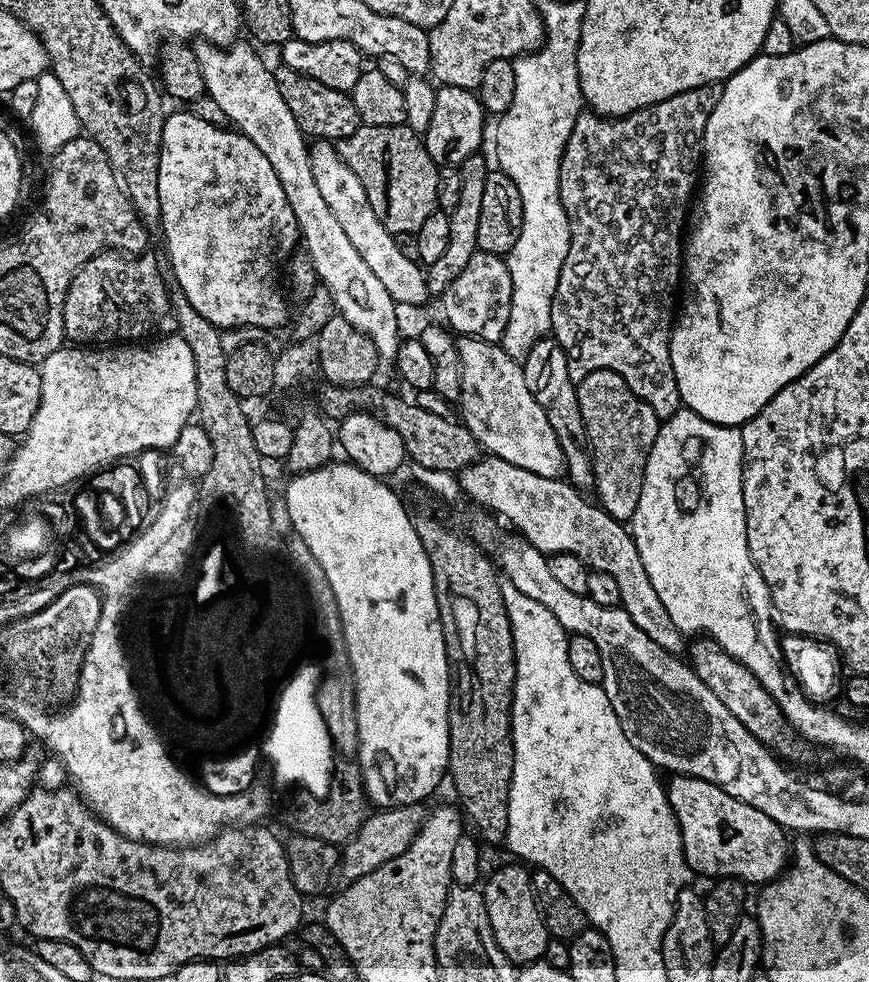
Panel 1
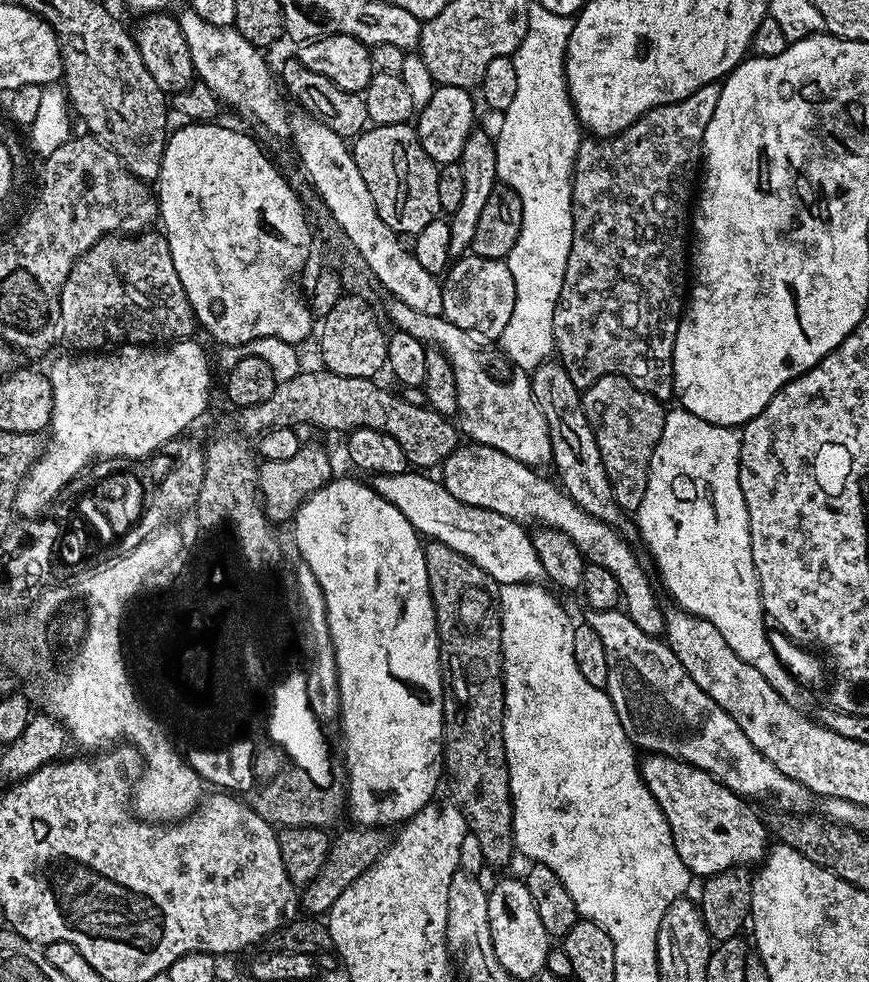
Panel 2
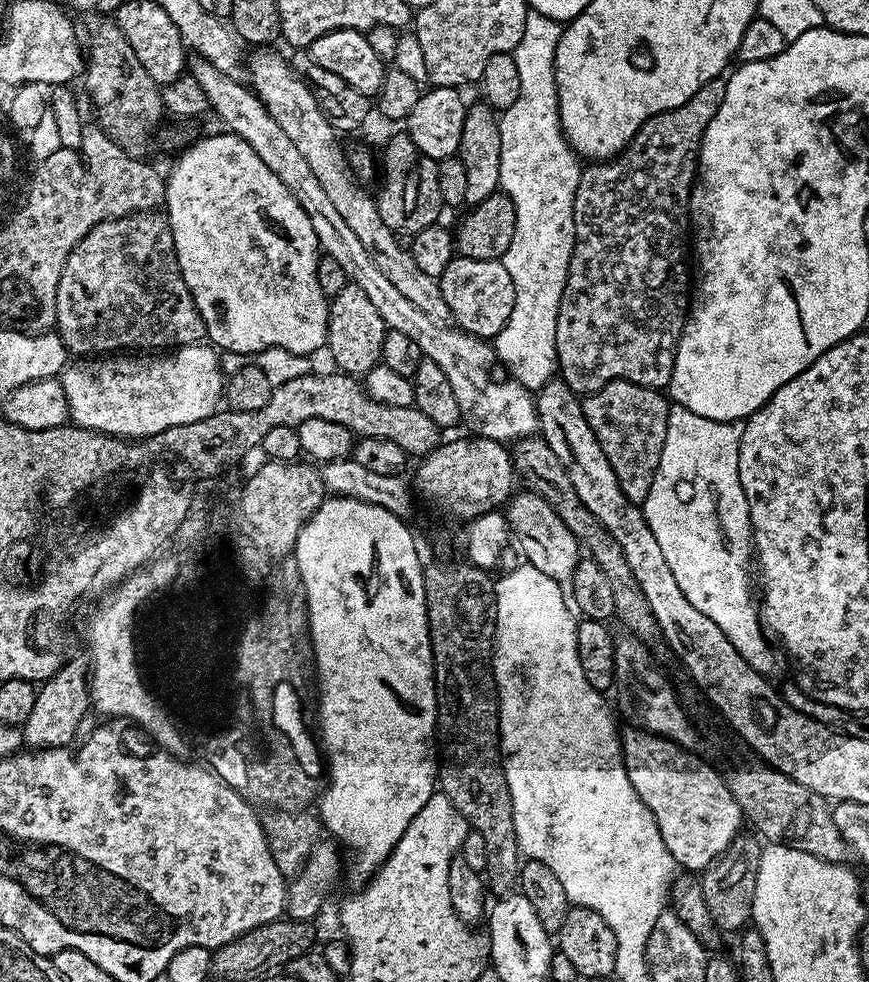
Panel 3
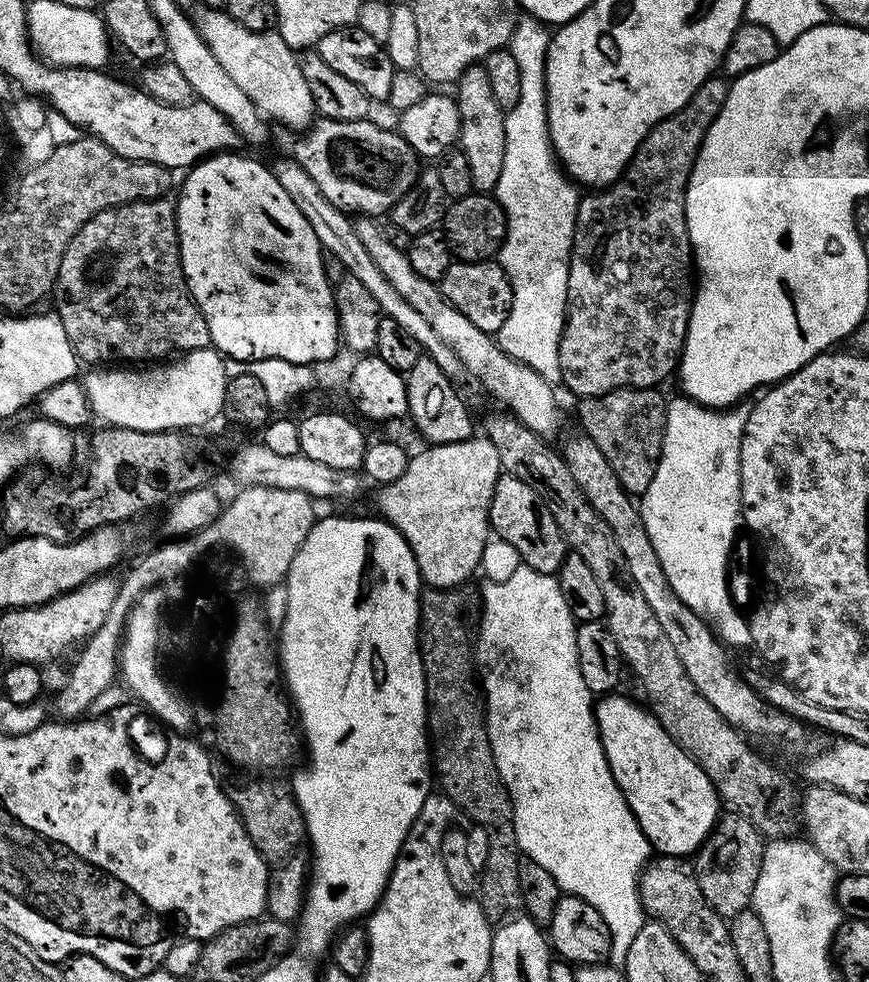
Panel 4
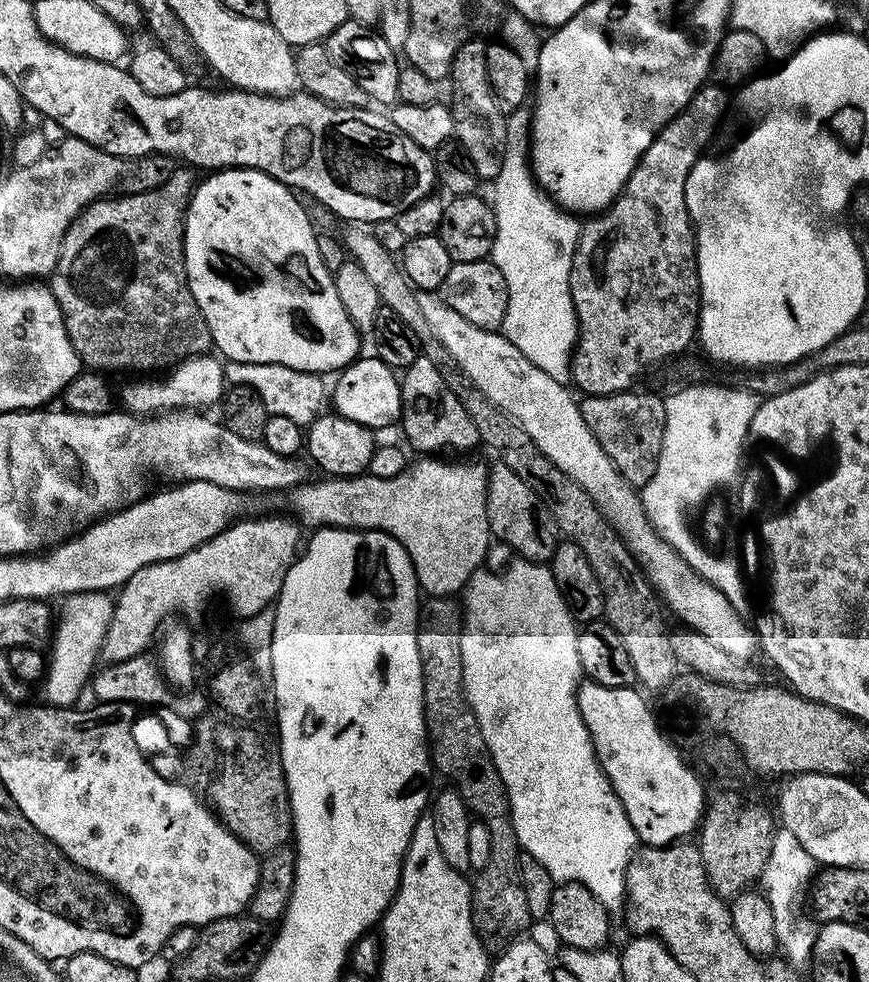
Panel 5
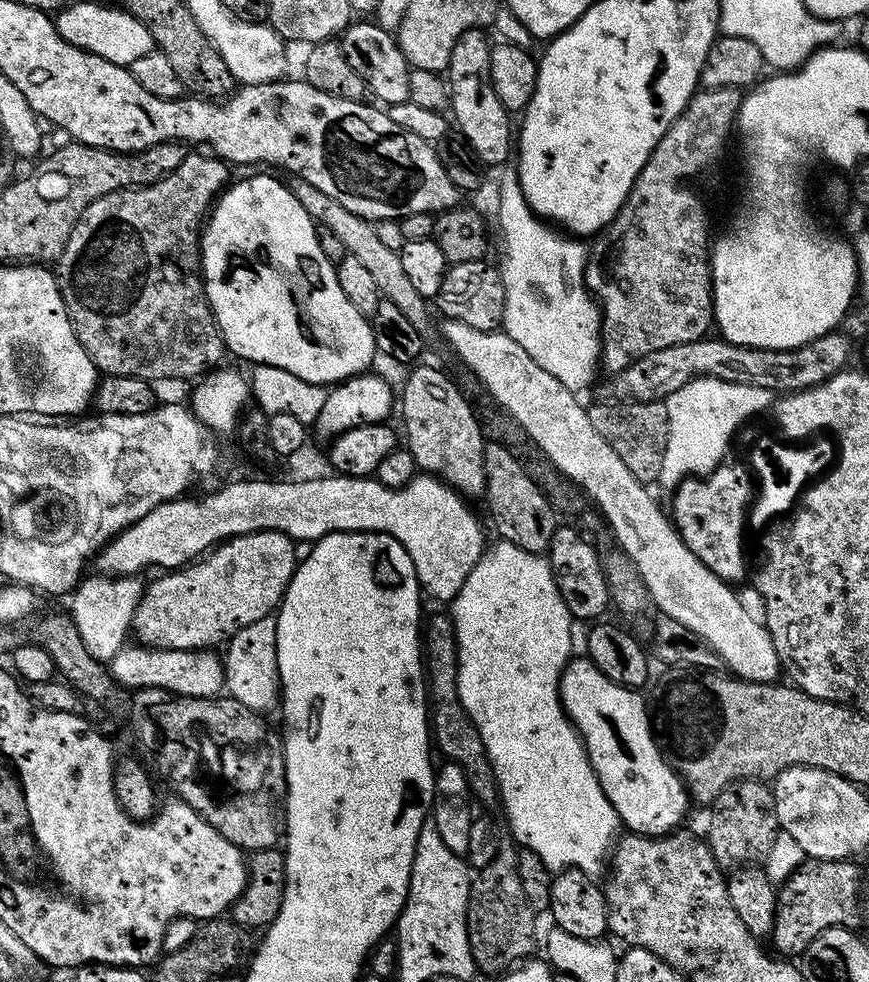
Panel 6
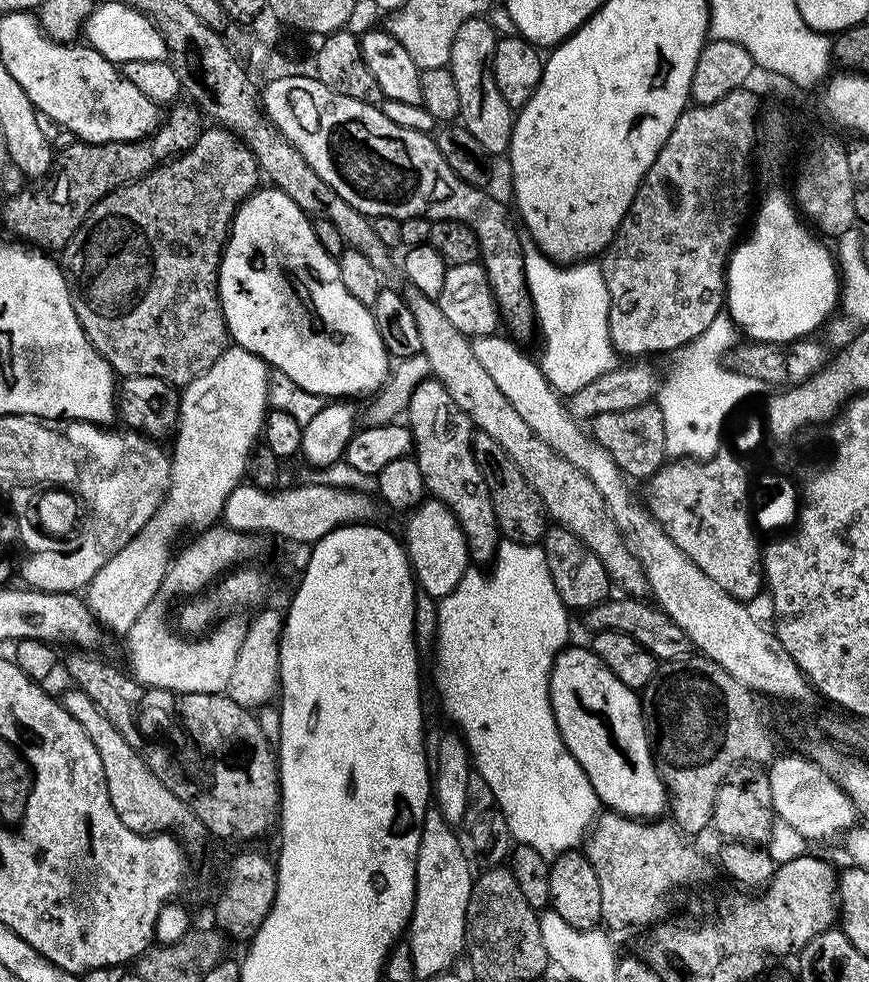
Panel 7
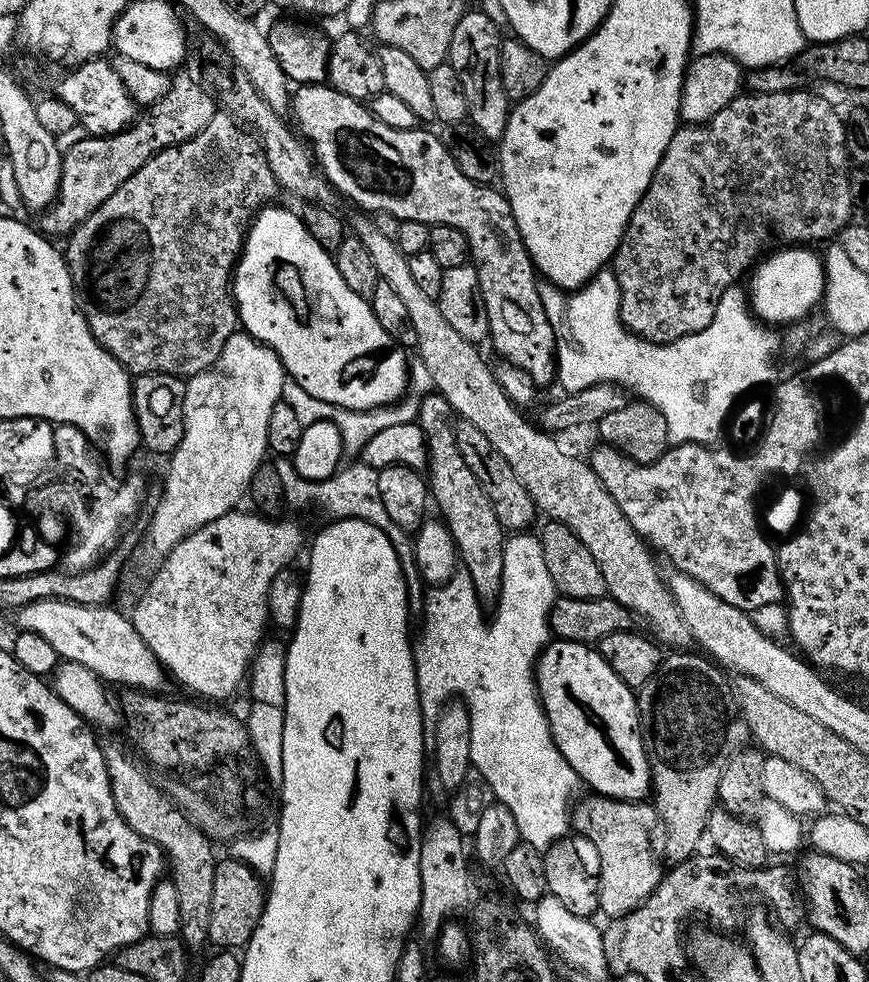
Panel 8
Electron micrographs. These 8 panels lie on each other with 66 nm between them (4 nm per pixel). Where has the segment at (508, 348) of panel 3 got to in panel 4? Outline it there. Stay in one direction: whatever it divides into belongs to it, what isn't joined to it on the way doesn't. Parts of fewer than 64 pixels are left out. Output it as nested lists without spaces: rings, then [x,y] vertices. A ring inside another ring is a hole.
[[[527,14],[517,19],[514,34],[508,39],[507,50],[514,54],[514,62],[518,62],[522,77],[522,94],[517,104],[504,114],[506,158],[502,161],[502,178],[498,178],[494,195],[508,219],[508,233],[498,253],[498,262],[503,266],[512,287],[510,314],[506,322],[502,322],[498,343],[502,351],[530,366],[530,370],[534,370],[542,379],[556,382],[560,380],[558,350],[564,337],[564,318],[568,311],[568,261],[572,255],[572,236],[576,232],[578,188],[560,167],[552,151],[552,140],[548,137],[546,54],[549,39],[549,25]]]

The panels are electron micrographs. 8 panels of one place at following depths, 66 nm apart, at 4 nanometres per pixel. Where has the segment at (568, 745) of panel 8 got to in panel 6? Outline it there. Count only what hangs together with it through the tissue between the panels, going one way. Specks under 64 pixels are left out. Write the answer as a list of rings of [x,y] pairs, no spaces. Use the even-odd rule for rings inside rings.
[[[587,658],[569,659],[560,676],[560,702],[564,712],[571,720],[580,738],[584,742],[584,750],[588,754],[590,766],[596,772],[598,782],[610,798],[614,810],[620,816],[620,823],[629,833],[638,836],[667,836],[669,832],[679,829],[688,812],[690,797],[688,789],[680,775],[672,769],[665,755],[656,743],[652,734],[652,722],[648,719],[648,704],[640,697],[639,691],[623,688],[620,684],[610,682],[598,666]]]

